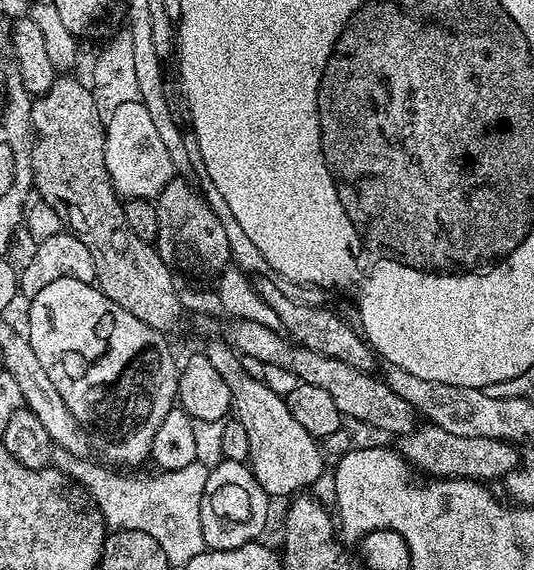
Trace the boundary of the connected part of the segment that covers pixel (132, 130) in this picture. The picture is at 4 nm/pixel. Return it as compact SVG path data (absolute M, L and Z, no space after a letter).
M141 102L121 104L106 128L105 169L109 169L115 194L124 200L158 199L161 189L176 178L177 172L153 120L149 118L149 109L145 109Z

